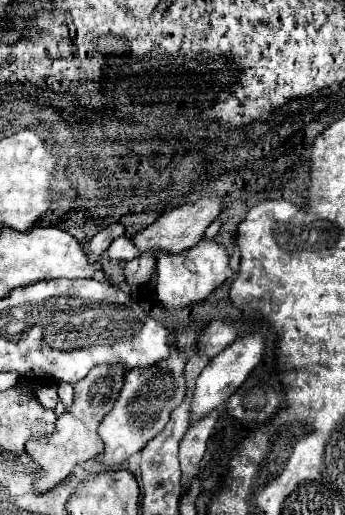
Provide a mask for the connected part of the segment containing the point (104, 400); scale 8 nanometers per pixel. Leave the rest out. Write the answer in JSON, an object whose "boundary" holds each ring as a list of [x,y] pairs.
{"boundary":[[[122,365],[92,367],[92,371],[78,385],[74,385],[74,403],[70,409],[58,415],[54,431],[50,435],[42,435],[40,439],[30,439],[26,443],[26,453],[42,469],[42,477],[36,481],[36,489],[40,493],[52,489],[62,479],[66,479],[78,463],[88,461],[102,451],[102,439],[98,439],[98,425],[104,415],[114,407],[114,401],[122,391],[126,371],[128,369]]]}

